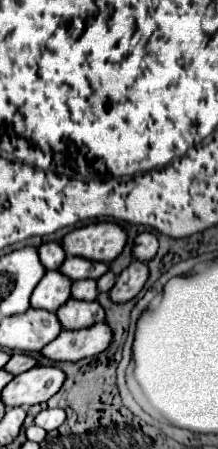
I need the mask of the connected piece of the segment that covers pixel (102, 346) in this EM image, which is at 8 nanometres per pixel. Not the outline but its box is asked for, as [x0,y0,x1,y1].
[42,322,112,360]

